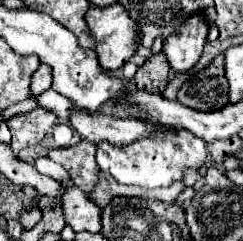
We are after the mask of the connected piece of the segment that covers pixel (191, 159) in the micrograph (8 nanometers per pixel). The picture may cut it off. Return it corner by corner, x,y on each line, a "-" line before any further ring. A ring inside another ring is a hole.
129,106
129,114
135,120
141,120
145,124
153,124
155,130
137,138
133,144
127,146
113,146
107,140
101,140
97,144
97,166
111,174
119,184
133,184
143,188
165,188
173,182
183,182
185,170
199,170
205,166
207,160
207,148
205,140
195,136
193,132
181,128
181,126
165,126
161,122
153,122
147,118
147,112
139,106

